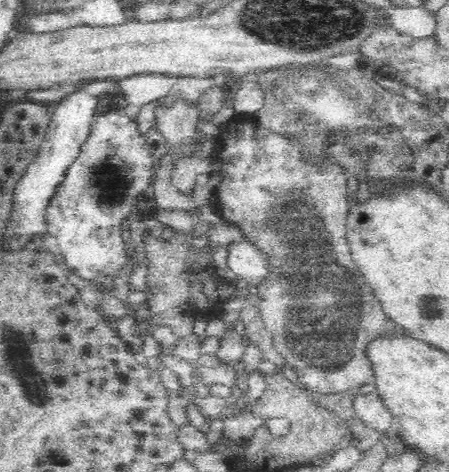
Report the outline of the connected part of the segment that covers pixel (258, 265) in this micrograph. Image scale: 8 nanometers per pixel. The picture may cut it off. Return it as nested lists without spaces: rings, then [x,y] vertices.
[[[244,238],[233,240],[229,244],[226,266],[250,286],[258,284],[267,272],[265,256]]]

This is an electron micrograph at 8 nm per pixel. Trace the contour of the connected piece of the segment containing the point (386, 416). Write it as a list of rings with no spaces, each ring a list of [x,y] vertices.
[[[357,390],[352,406],[355,410],[355,419],[360,420],[361,424],[384,432],[384,434],[395,421],[377,391],[362,394]]]

